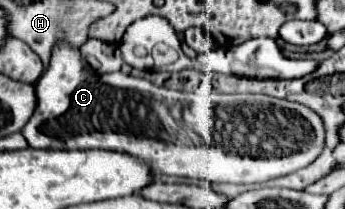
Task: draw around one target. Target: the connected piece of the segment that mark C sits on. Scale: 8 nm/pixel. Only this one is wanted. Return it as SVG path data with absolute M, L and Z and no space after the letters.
M64 42L56 44L50 66L36 84L36 96L38 96L36 112L22 128L22 136L32 148L126 152L142 160L154 174L200 178L212 184L216 182L256 184L256 182L266 182L272 178L286 176L288 172L296 172L308 166L314 158L318 158L324 144L322 120L302 104L278 100L266 94L210 94L210 96L218 96L218 120L222 122L222 128L216 128L212 138L214 144L198 146L186 136L180 124L176 122L166 124L166 120L162 120L156 114L154 100L162 100L166 96L166 90L150 84L144 78L136 78L122 72L114 72L106 76L92 74L88 68L84 68L84 60L78 48L72 48Z

